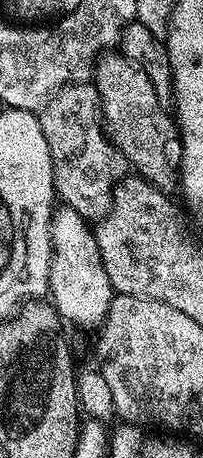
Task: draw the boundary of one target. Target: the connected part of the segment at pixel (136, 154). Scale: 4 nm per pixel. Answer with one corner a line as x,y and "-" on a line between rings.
120,51
103,53
96,58
97,70
93,73
91,84
99,98
99,117
104,132
112,145
124,155
126,162
132,168
134,165
137,168
134,170
150,185
166,187
172,181
174,184
179,169
179,134
174,118
165,114
162,98
147,71
140,69

